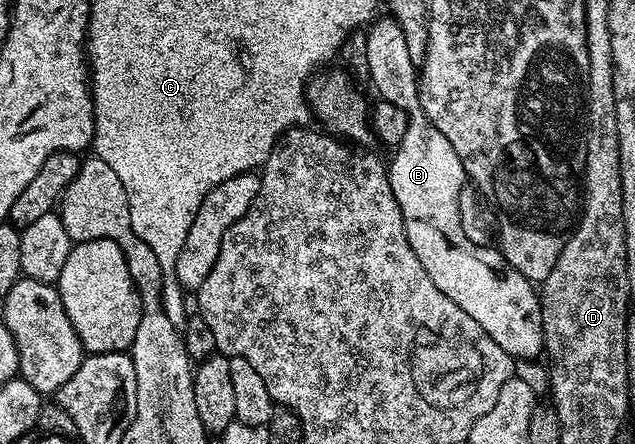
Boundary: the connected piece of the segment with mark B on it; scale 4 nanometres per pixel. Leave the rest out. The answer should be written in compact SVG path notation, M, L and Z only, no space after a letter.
M392 17L374 18L368 24L365 35L365 63L369 66L369 75L373 78L373 87L380 98L386 99L391 105L399 105L403 113L409 115L407 133L403 133L403 141L392 152L393 160L387 163L389 184L395 193L395 201L399 201L399 209L403 213L403 225L407 229L407 241L411 249L415 249L415 257L427 269L431 281L435 281L439 293L447 293L467 317L475 317L479 325L505 352L513 356L514 360L536 359L544 352L545 338L543 337L543 313L541 312L541 297L538 288L529 282L523 273L510 265L501 256L496 246L475 245L463 233L460 224L459 197L462 187L466 186L467 176L455 149L451 149L451 141L431 125L429 118L423 113L419 101L419 67L413 63L409 53L403 31Z

